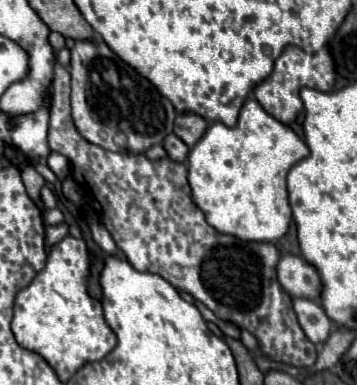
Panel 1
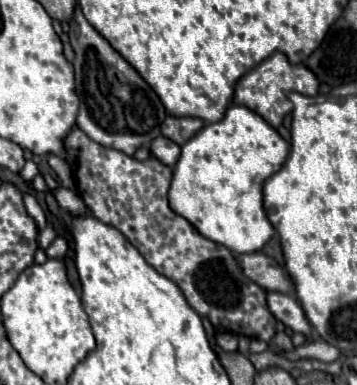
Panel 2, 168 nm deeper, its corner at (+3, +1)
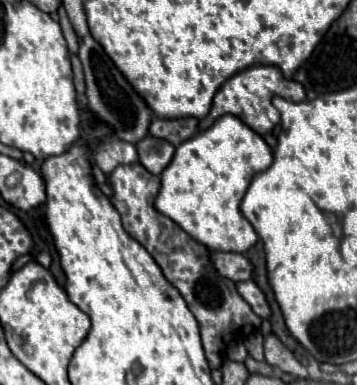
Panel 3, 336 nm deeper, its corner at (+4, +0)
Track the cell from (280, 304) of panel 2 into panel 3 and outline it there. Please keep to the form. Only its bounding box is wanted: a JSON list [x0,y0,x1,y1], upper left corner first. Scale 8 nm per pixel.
[237,280,271,318]

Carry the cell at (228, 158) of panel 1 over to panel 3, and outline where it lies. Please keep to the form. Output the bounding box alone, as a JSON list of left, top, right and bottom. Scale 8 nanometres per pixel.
[157,114,273,252]

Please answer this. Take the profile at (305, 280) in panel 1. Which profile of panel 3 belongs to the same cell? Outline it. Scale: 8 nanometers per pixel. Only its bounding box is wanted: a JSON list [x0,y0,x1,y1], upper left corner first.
[213,252,253,282]

